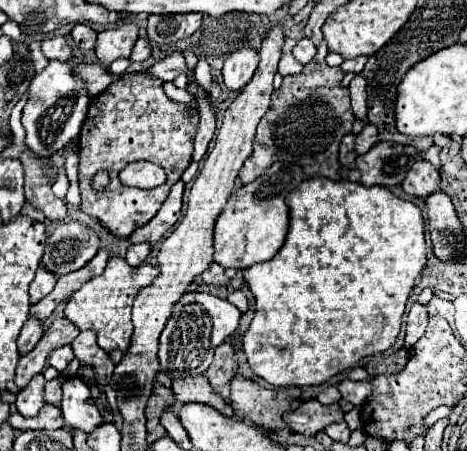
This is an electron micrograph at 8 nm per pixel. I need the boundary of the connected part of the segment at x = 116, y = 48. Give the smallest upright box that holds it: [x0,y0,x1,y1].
[94,23,138,67]

